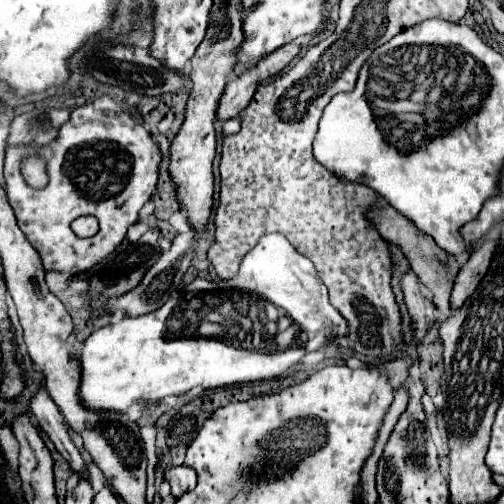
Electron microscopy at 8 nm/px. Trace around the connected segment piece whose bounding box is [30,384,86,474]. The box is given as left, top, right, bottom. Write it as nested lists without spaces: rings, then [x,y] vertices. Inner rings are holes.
[[[44,384],[38,386],[38,390],[36,390],[36,394],[30,402],[30,408],[32,408],[32,414],[34,414],[34,420],[36,420],[38,428],[54,442],[56,450],[68,460],[72,470],[76,470],[80,474],[84,470],[86,462],[84,462],[80,450],[72,444],[72,440],[68,436],[68,428],[64,424],[64,418],[58,412],[58,406],[50,398]]]

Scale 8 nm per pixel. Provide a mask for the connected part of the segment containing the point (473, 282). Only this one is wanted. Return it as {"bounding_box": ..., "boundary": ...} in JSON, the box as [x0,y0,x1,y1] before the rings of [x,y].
{"bounding_box":[450,240,496,310],"boundary":[[[486,240],[478,250],[472,252],[472,256],[468,258],[468,262],[460,268],[456,280],[454,280],[454,288],[450,294],[450,308],[458,310],[464,300],[476,290],[476,286],[480,284],[482,276],[486,274],[492,254],[496,248],[496,240]]]}

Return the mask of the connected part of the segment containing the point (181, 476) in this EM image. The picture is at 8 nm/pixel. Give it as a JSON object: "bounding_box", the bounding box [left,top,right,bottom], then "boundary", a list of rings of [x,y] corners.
{"bounding_box":[164,466,196,498],"boundary":[[[176,466],[176,468],[168,468],[164,472],[164,478],[168,480],[168,484],[172,486],[172,494],[176,498],[180,498],[182,494],[194,490],[196,486],[196,472],[188,466]]]}

